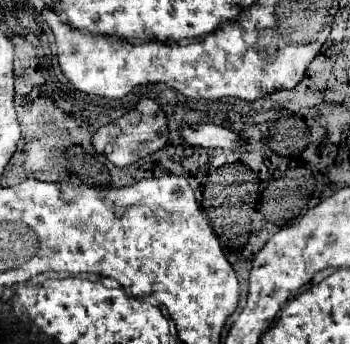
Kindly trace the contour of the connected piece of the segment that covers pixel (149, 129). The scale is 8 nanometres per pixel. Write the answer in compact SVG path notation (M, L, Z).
M152 98L140 100L134 110L130 110L128 114L122 116L122 122L106 124L92 136L92 144L94 144L96 152L108 152L108 148L110 148L110 154L106 154L106 156L116 166L130 166L132 162L162 150L166 146L166 142L168 142L168 120L166 120L164 110Z

